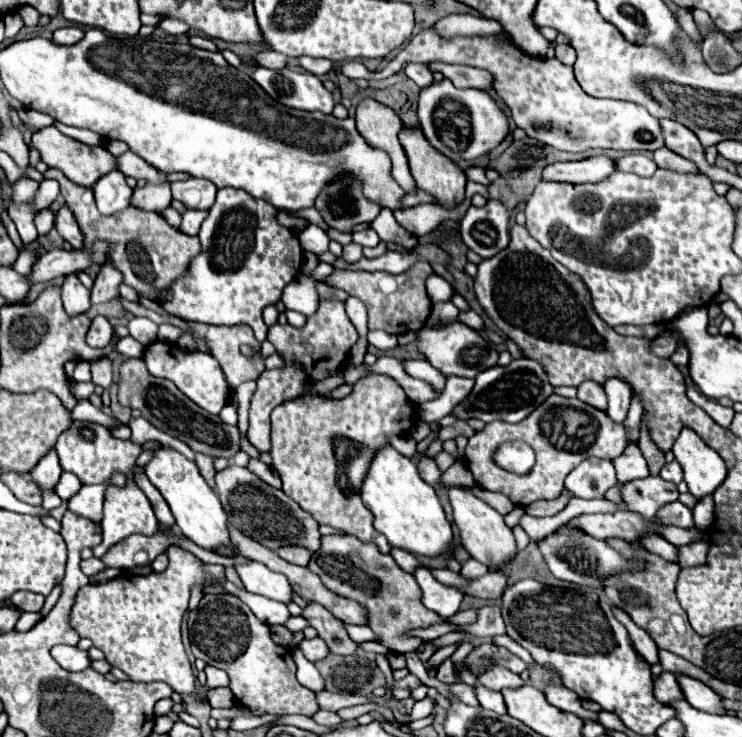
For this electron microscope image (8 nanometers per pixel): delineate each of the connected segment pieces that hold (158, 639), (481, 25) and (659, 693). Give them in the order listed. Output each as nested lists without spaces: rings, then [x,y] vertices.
[[[172,546],[166,550],[170,556],[170,564],[164,572],[152,572],[152,574],[130,574],[124,572],[118,578],[106,582],[106,584],[86,584],[80,588],[76,596],[76,604],[72,608],[72,626],[80,634],[80,638],[90,638],[94,646],[104,650],[106,660],[126,672],[134,682],[166,682],[174,692],[180,694],[192,694],[196,676],[192,674],[188,656],[184,652],[182,640],[180,640],[180,624],[182,616],[188,610],[190,600],[190,588],[194,584],[204,584],[204,572],[210,572],[218,580],[224,580],[224,568],[222,566],[208,566],[202,564],[194,554]]]
[[[452,14],[436,22],[434,26],[440,36],[488,36],[502,32],[500,24],[496,20],[478,18],[478,16],[466,16],[466,14]]]
[[[662,672],[656,680],[654,680],[654,698],[662,704],[668,704],[672,700],[680,700],[684,698],[684,694],[680,692],[680,686],[676,684],[676,678],[672,672]]]

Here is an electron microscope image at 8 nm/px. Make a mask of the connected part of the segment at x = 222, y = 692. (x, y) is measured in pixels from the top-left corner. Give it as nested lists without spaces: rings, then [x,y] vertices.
[[[214,688],[206,692],[208,702],[212,708],[232,708],[236,704],[234,696],[230,692],[226,692],[226,688]]]

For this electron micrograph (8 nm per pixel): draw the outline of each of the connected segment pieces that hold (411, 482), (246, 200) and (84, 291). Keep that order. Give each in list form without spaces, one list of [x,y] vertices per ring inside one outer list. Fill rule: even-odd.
[[[390,444],[382,446],[374,454],[366,478],[360,486],[360,496],[374,514],[372,524],[376,532],[384,534],[392,546],[420,556],[438,556],[450,550],[452,526],[444,518],[444,510],[434,488],[418,476],[416,462],[402,456]]]
[[[222,188],[218,190],[216,202],[208,212],[208,218],[202,224],[202,230],[198,234],[202,252],[200,256],[192,258],[188,264],[188,270],[176,278],[166,290],[158,294],[158,302],[162,308],[188,322],[202,322],[202,324],[214,324],[214,326],[232,326],[232,324],[248,324],[258,342],[266,340],[268,326],[262,320],[262,310],[270,304],[276,304],[282,296],[282,290],[288,282],[296,278],[296,272],[302,268],[302,248],[296,242],[296,234],[292,230],[280,226],[276,222],[278,210],[272,208],[264,200],[256,200],[248,196],[246,192],[234,190],[234,188]]]
[[[66,276],[62,286],[62,300],[64,308],[70,316],[78,316],[90,310],[90,290],[80,284],[76,276]]]

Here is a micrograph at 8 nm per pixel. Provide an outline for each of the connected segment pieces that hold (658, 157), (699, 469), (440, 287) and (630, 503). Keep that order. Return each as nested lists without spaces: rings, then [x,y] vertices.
[[[658,148],[658,150],[652,154],[652,158],[654,158],[654,162],[658,164],[658,168],[668,168],[668,170],[682,172],[682,174],[686,174],[686,172],[692,172],[692,174],[700,172],[694,162],[690,162],[690,160],[678,156],[678,154],[674,154],[674,152],[668,150],[668,148]]]
[[[690,428],[680,432],[672,452],[684,470],[684,480],[694,498],[702,500],[704,496],[714,494],[714,490],[724,482],[724,460]]]
[[[432,274],[428,280],[426,280],[426,290],[428,290],[428,296],[430,300],[436,304],[436,302],[444,302],[444,300],[450,300],[450,296],[454,294],[452,286],[438,274]]]
[[[648,476],[642,480],[630,480],[620,486],[622,502],[628,512],[640,514],[644,520],[654,520],[656,512],[678,500],[676,484],[660,480],[660,476]]]

